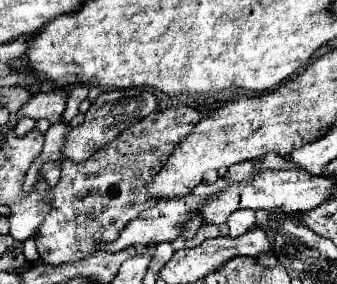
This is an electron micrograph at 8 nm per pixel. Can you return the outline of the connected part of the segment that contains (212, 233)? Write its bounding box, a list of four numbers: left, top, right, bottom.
[185,225,229,247]

